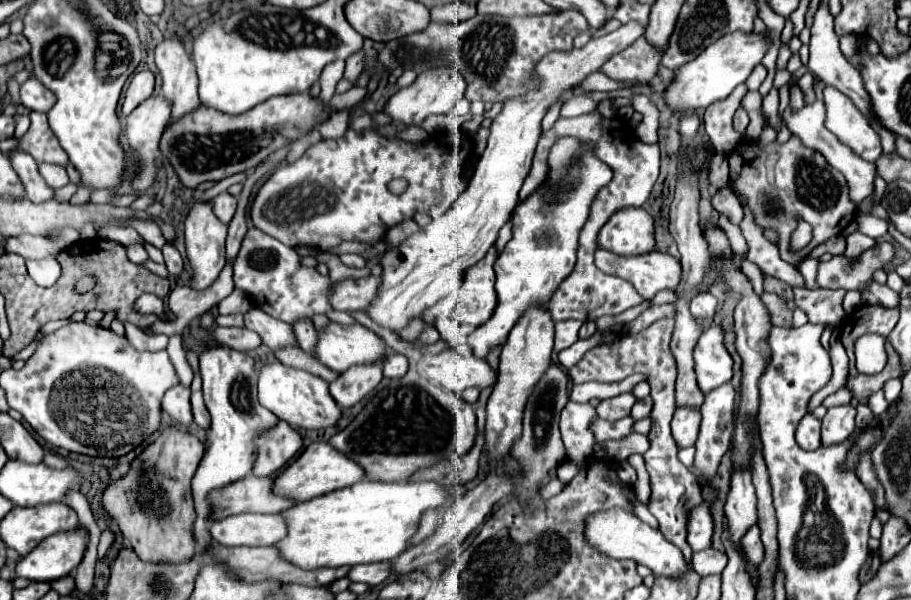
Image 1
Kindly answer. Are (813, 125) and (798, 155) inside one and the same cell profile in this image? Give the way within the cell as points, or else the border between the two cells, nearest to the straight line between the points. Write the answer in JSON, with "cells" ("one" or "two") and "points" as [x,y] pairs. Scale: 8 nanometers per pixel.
{"cells":"two","points":[[792,136],[798,137],[805,147],[821,153],[831,164],[831,167],[838,169],[845,176],[849,184],[850,198],[859,206]]}

